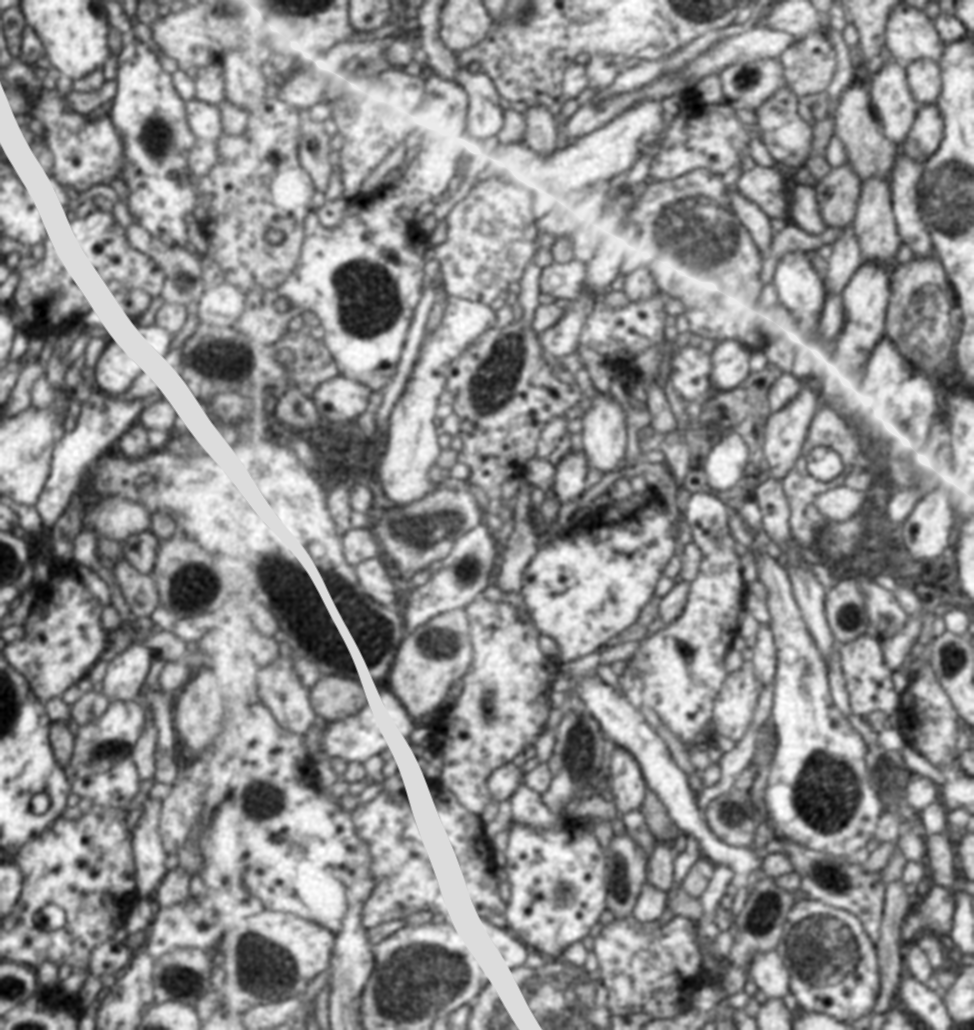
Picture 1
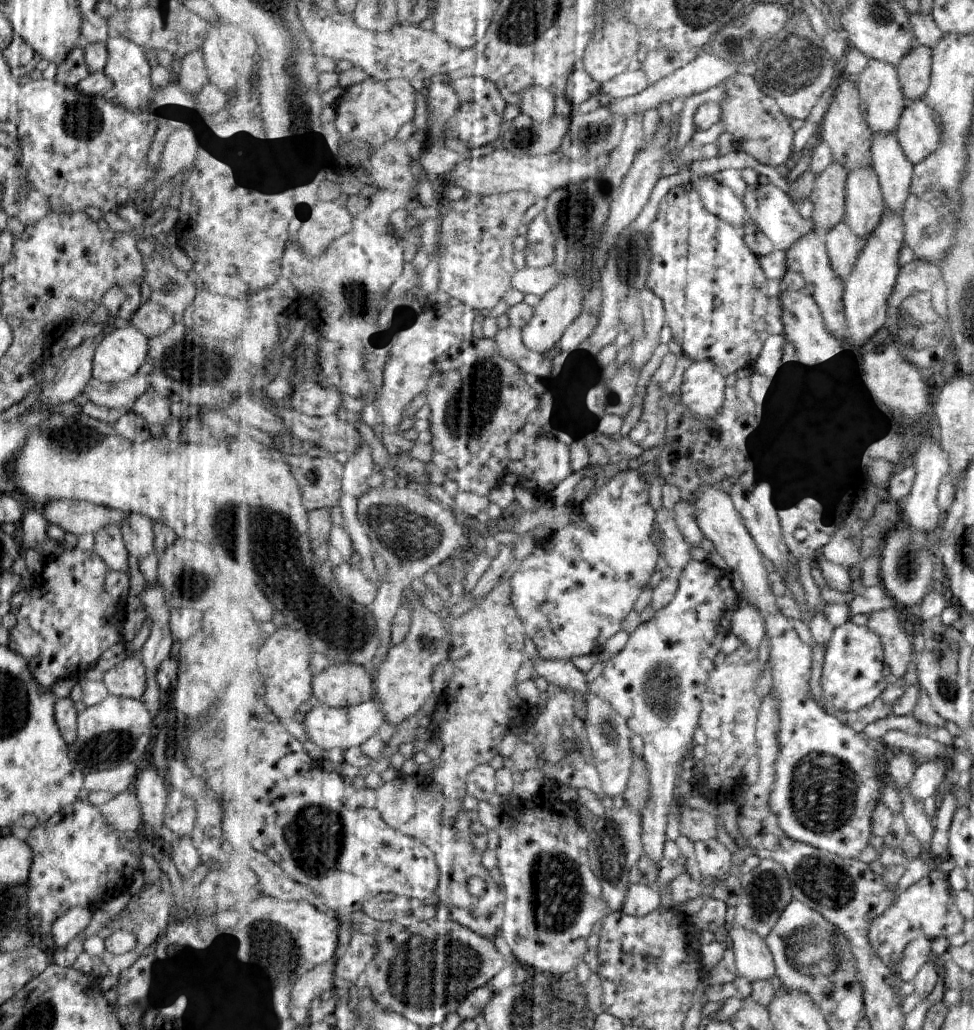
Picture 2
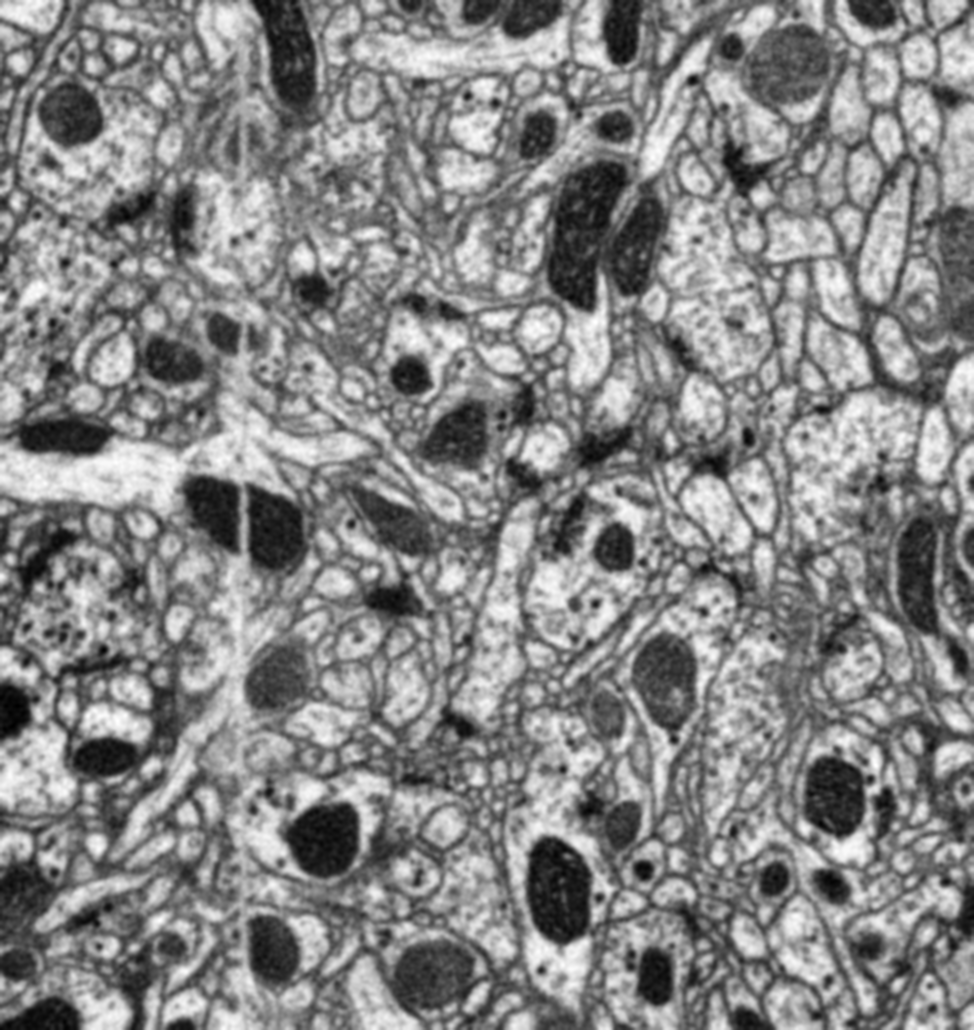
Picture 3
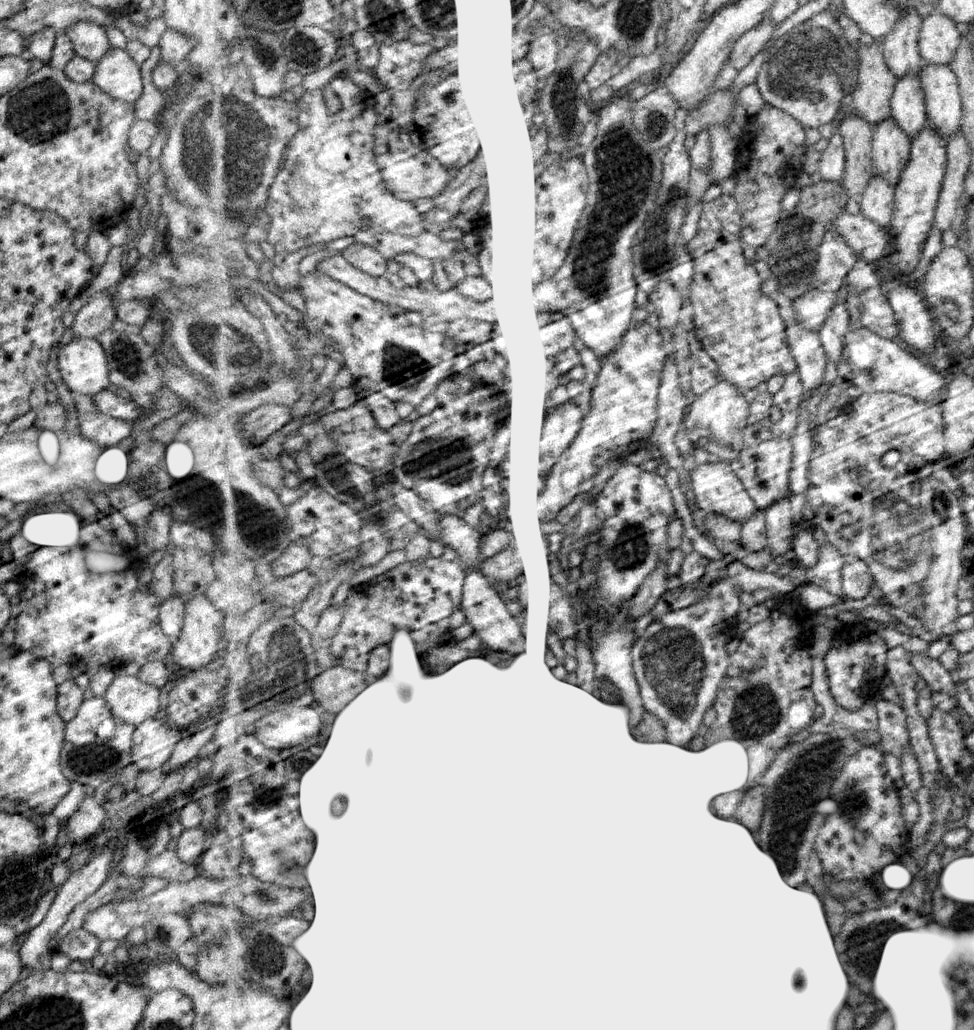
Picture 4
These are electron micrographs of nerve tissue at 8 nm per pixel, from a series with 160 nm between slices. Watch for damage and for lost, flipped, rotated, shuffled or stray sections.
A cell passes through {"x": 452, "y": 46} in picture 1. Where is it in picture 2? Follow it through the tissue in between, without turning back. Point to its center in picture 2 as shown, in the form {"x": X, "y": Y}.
{"x": 468, "y": 5}

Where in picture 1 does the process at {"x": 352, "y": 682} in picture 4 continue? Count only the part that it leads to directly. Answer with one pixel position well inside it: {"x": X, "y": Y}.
{"x": 334, "y": 697}

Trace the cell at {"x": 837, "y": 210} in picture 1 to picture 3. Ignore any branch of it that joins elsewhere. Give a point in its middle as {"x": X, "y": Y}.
{"x": 831, "y": 183}

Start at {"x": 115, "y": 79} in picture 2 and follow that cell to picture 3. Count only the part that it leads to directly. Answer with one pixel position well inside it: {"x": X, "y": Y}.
{"x": 117, "y": 49}

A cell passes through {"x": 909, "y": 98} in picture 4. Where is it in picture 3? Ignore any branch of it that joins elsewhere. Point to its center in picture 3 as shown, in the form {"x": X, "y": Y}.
{"x": 888, "y": 134}

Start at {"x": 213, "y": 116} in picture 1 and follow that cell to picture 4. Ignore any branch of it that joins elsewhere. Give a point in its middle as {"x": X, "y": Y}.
{"x": 116, "y": 73}

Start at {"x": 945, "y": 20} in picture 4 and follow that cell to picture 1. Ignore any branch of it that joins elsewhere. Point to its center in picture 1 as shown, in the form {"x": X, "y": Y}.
{"x": 925, "y": 75}

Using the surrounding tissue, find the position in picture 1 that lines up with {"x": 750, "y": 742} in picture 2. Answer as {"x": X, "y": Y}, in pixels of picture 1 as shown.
{"x": 765, "y": 740}

